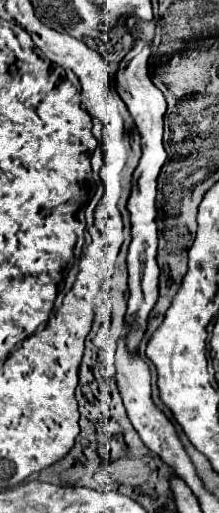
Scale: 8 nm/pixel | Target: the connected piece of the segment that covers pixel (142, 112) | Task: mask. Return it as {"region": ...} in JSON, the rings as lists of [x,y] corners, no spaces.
{"region":[[[136,40],[132,50],[124,56],[120,62],[118,74],[116,74],[116,90],[124,104],[128,106],[140,136],[142,136],[142,158],[132,174],[132,194],[128,198],[128,212],[132,218],[132,242],[128,248],[128,286],[130,286],[130,298],[128,298],[128,312],[126,312],[126,326],[130,328],[128,334],[128,346],[132,350],[138,350],[138,344],[146,332],[148,314],[154,308],[158,300],[158,276],[160,268],[156,264],[156,246],[158,246],[158,226],[156,226],[156,180],[160,174],[160,168],[164,166],[168,154],[162,146],[162,124],[166,114],[166,100],[164,94],[152,84],[150,72],[148,72],[148,58],[150,58],[150,46],[144,40]]]}

